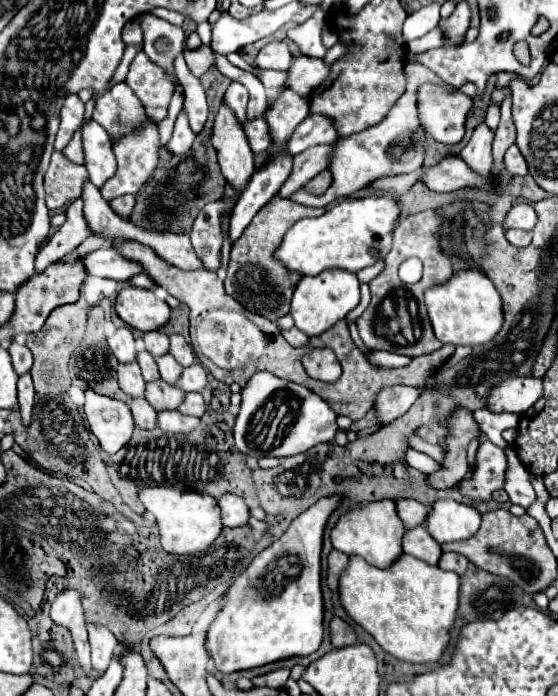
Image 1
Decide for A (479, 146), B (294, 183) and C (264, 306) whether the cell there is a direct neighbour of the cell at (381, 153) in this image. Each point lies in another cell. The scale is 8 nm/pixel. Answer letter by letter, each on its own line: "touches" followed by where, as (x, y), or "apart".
A: apart
B: touches (328, 156)
C: touches (305, 205)

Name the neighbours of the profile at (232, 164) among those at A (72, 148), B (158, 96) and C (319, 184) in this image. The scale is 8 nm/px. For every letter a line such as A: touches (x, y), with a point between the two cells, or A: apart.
A: apart
B: apart
C: apart

